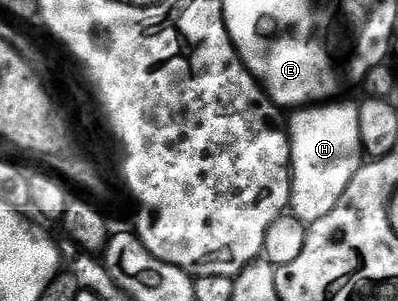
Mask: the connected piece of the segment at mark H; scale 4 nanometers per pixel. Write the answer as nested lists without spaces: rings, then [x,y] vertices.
[[[311,104],[298,108],[288,118],[290,136],[290,205],[292,214],[305,224],[328,216],[340,204],[352,176],[364,165],[364,151],[360,140],[360,116],[358,106],[330,106],[334,104]]]

